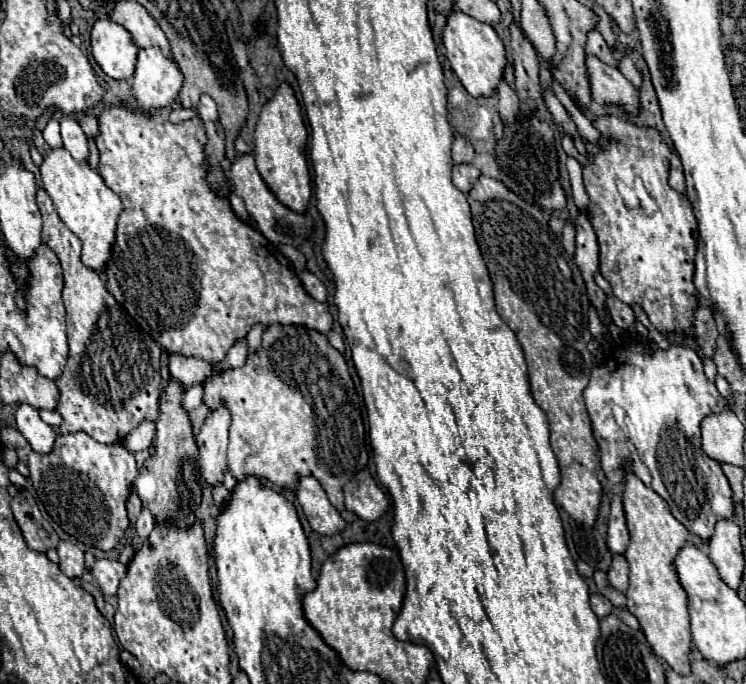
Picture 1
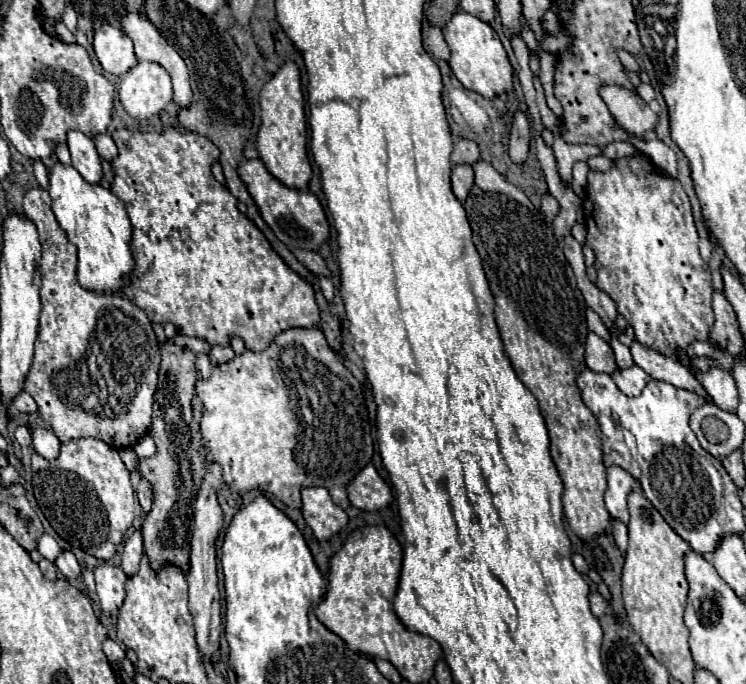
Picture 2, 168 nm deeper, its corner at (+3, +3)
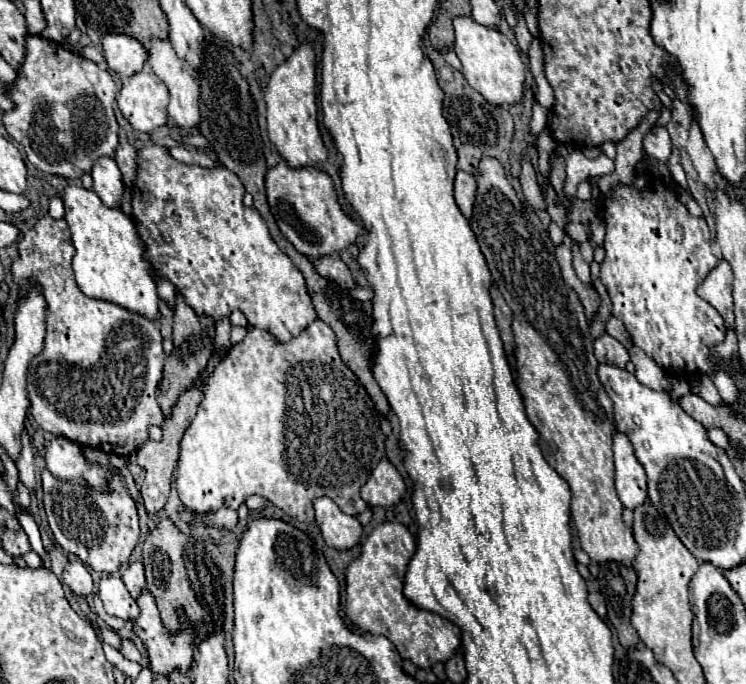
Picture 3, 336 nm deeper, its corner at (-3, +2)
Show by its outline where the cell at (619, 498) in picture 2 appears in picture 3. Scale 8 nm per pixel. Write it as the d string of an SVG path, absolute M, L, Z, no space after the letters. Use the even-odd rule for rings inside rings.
M614 433L616 491L624 507L636 509L646 501L646 471L634 455L634 445L626 433Z

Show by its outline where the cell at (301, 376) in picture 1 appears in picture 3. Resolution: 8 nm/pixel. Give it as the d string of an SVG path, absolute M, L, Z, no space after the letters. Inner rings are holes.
M317 318L306 331L302 331L302 335L290 339L288 343L276 343L272 339L268 339L268 333L264 329L256 329L250 327L248 335L244 341L232 345L228 349L228 353L224 355L224 359L220 361L220 365L216 367L216 371L212 373L212 377L208 379L208 385L204 385L204 397L198 405L196 417L190 421L190 425L186 427L182 439L180 439L180 457L178 457L178 477L174 481L174 487L178 491L180 501L184 503L184 507L192 513L208 513L208 511L216 511L222 505L230 507L230 509L238 509L248 497L252 495L262 495L266 497L274 507L282 509L286 515L290 515L292 519L298 521L314 521L314 509L312 509L312 499L316 497L330 497L336 501L336 505L346 513L346 515L360 515L362 511L368 509L368 503L362 501L360 497L360 487L368 481L372 469L380 463L380 459L386 455L384 451L384 437L380 433L380 417L376 417L376 409L374 403L370 399L370 395L366 391L362 391L362 385L358 383L356 375L342 363L338 349L336 349L336 335L334 331Z

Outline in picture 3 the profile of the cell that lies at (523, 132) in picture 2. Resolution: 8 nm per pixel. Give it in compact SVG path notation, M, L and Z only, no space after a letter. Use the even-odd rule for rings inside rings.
M524 157L524 163L522 163L520 185L522 185L524 199L526 199L526 203L528 203L530 207L534 207L536 211L540 211L540 209L546 209L546 201L544 201L542 189L540 189L540 185L538 185L536 171L534 171L534 167L530 165L530 159L528 159L528 157Z

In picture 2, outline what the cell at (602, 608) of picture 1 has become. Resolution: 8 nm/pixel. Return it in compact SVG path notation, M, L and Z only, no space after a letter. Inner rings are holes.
M592 592L590 594L590 610L592 610L592 614L596 618L600 618L606 612L606 608L608 608L608 602L598 592Z

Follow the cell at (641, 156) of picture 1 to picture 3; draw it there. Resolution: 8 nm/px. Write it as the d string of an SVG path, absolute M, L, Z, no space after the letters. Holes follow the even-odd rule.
M642 173L634 175L634 185L620 185L614 197L604 201L602 217L606 219L608 229L604 239L606 257L600 263L600 279L612 299L612 315L624 323L632 343L662 369L682 373L682 377L690 377L692 373L714 375L718 365L712 363L710 351L724 341L726 327L722 315L708 301L696 295L698 285L718 263L710 247L706 221L692 217L678 201L676 193L668 191L662 181L654 181L650 175Z

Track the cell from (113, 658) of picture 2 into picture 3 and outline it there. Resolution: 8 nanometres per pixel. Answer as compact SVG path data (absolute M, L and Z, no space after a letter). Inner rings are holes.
M104 575L98 585L98 595L104 603L106 613L116 615L126 621L134 621L138 617L138 605L126 591L124 583L116 575Z

